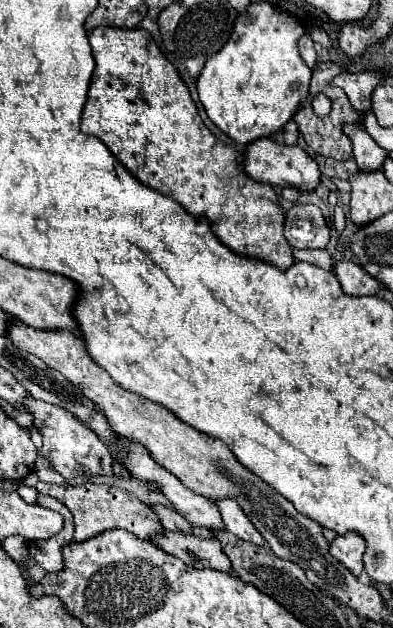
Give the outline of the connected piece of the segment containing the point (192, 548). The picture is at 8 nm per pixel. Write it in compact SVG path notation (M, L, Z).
M166 530L164 536L154 536L154 544L164 552L180 558L184 564L194 568L212 568L218 572L230 572L230 558L226 558L218 540L204 540L194 534L186 536L180 532Z

